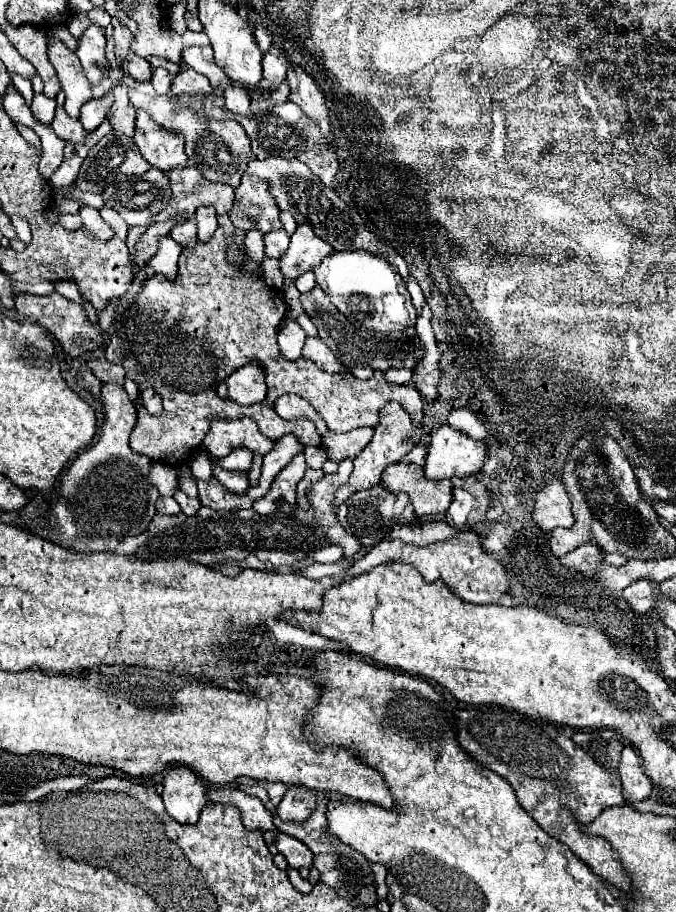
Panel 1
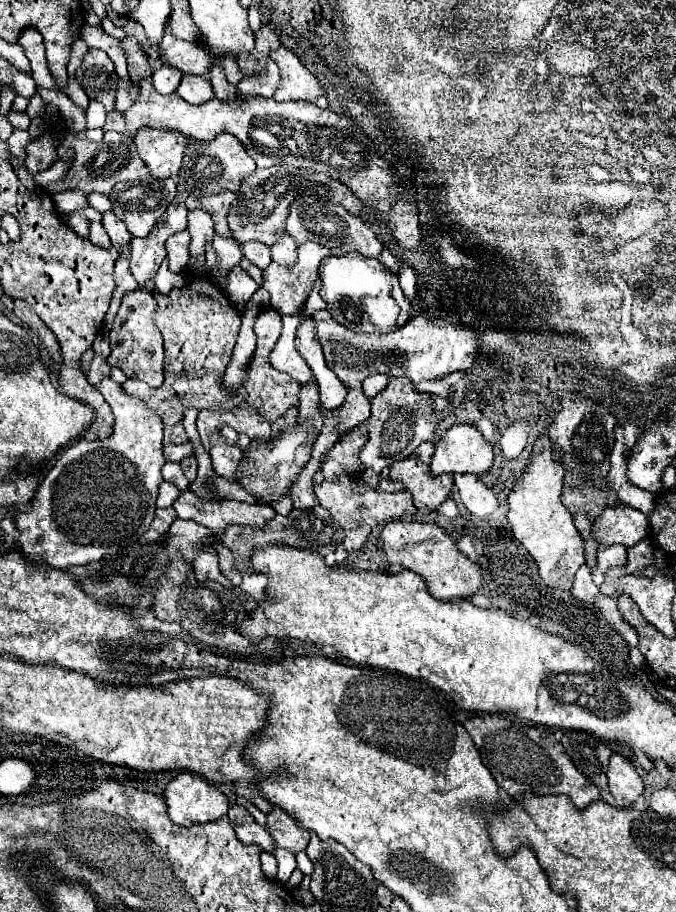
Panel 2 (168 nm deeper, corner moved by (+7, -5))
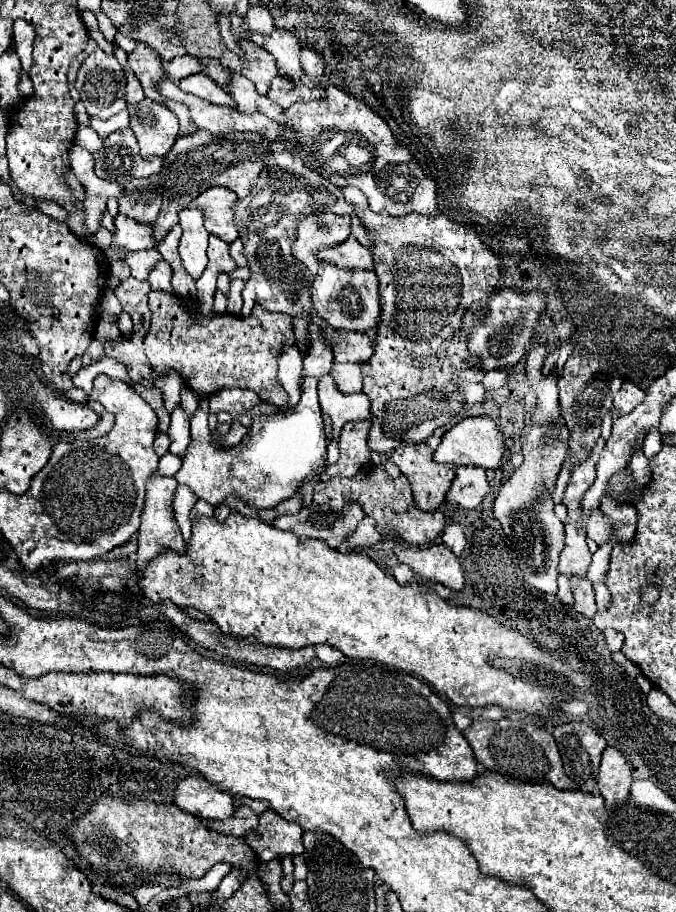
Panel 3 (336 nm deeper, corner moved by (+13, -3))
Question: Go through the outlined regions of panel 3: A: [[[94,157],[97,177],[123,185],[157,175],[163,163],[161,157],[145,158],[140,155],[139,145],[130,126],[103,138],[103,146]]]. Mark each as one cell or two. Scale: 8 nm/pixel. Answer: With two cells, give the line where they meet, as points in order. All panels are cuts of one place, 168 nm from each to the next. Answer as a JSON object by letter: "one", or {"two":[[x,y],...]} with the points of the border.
{"A":"one"}

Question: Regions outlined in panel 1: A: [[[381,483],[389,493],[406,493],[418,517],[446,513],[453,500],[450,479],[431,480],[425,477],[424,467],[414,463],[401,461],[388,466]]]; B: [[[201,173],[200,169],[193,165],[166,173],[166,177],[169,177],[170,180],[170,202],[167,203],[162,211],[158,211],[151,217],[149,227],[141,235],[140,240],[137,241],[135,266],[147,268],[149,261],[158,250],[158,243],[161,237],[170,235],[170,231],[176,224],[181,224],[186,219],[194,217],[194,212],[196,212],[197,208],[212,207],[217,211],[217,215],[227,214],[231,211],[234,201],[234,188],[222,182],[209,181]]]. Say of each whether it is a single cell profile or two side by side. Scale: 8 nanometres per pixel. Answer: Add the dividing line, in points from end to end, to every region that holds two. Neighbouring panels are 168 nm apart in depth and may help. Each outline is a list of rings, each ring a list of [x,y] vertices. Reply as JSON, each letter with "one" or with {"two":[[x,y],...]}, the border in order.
{"A":"one","B":{"two":[[185,219],[179,216],[174,220],[166,220],[149,226]]}}

